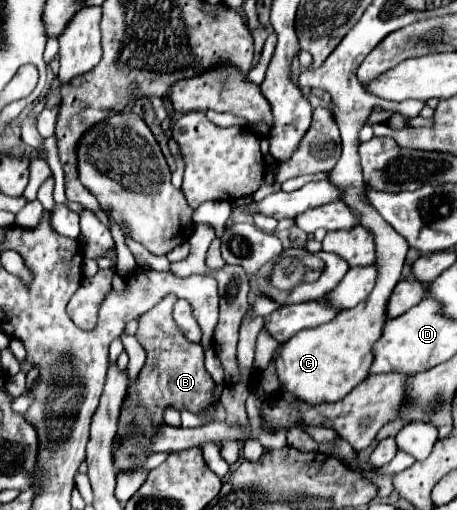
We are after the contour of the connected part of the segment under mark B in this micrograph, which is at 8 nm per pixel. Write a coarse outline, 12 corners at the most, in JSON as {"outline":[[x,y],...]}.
{"outline":[[165,296],[139,318],[147,350],[121,404],[113,464],[129,472],[167,408],[199,414],[215,382]]}

